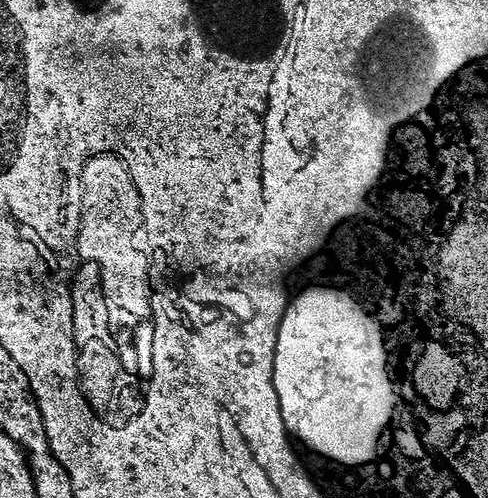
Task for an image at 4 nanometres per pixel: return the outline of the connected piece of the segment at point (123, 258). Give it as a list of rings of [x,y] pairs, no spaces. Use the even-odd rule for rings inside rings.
[[[93,153],[83,164],[78,174],[78,183],[80,198],[76,232],[77,257],[81,261],[94,261],[98,264],[102,290],[113,309],[120,309],[136,317],[136,320],[149,319],[152,314],[151,244],[149,235],[146,234],[141,198],[132,175],[124,161],[115,153]]]

